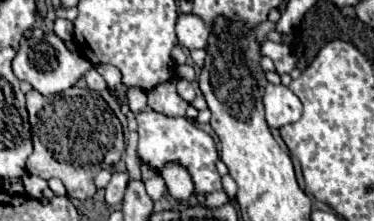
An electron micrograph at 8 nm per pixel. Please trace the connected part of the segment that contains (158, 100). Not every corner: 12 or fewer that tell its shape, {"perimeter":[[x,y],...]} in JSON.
{"perimeter":[[175,80],[147,92],[149,108],[165,116],[185,116],[187,102]]}

